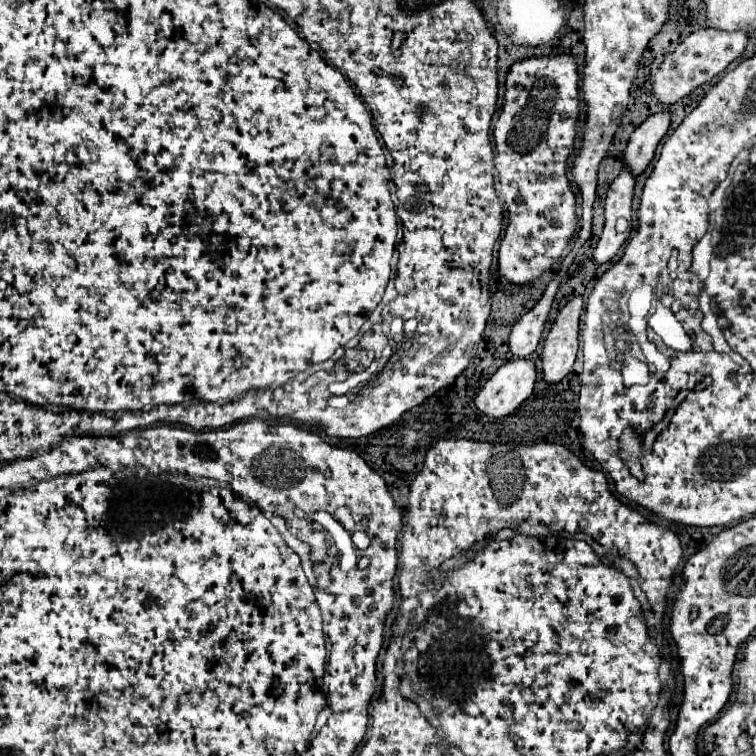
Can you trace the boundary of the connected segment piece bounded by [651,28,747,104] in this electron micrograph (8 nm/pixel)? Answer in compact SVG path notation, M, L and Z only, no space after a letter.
M703 28L689 34L675 50L669 54L659 66L653 82L653 100L655 104L675 104L683 96L691 94L695 88L711 82L717 74L721 74L747 46L745 32L721 32L713 28Z

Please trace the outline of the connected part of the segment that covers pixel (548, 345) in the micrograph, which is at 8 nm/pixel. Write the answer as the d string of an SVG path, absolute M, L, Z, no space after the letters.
M575 296L567 306L559 312L557 320L553 322L541 352L541 370L543 380L547 384L561 382L575 362L577 346L579 346L579 316L583 310L581 296Z

